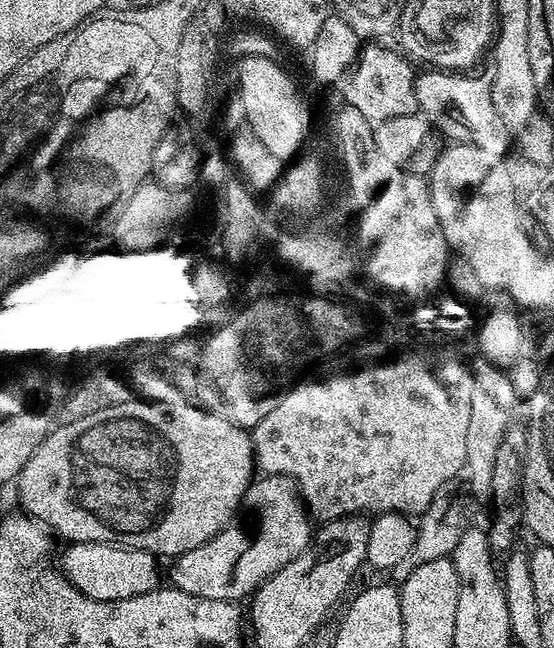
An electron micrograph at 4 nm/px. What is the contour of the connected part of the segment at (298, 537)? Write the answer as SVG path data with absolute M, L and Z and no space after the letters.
M261 475L246 490L244 502L231 524L214 534L210 542L202 542L202 546L194 546L194 550L171 561L171 587L198 598L243 601L243 596L251 597L262 582L308 549L314 539L311 526L295 484L287 476Z

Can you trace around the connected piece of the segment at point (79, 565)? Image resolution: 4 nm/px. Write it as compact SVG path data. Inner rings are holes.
M102 542L69 543L65 548L68 549L64 552L63 574L76 589L90 598L125 600L161 587L161 561L151 552L141 548L124 548L120 544Z

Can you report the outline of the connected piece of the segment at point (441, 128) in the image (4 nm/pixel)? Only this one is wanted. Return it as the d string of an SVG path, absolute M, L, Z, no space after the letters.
M435 70L436 72L423 72L421 71L416 78L416 97L418 98L418 112L419 115L424 116L426 119L432 123L433 128L436 129L437 133L441 137L447 138L452 142L459 142L461 144L473 144L474 146L482 146L482 150L494 150L494 154L499 156L504 156L507 153L507 148L509 144L510 148L510 133L506 122L502 122L502 118L496 112L496 107L494 106L494 98L492 97L492 77L491 75L485 74L485 76L464 76L468 74L461 74L456 70Z

